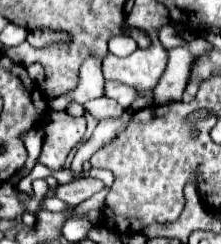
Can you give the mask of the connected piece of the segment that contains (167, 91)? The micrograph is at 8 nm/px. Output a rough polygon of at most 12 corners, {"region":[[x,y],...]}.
{"region":[[187,46],[169,52],[155,104],[179,102],[195,66]]}

